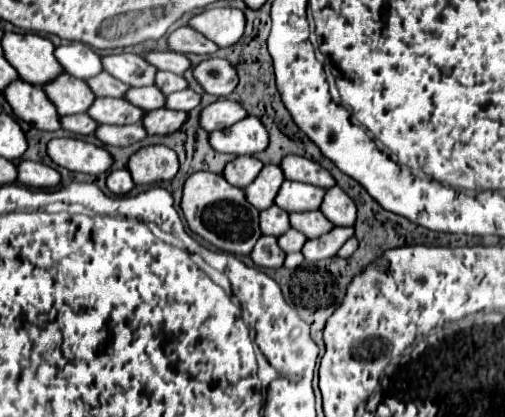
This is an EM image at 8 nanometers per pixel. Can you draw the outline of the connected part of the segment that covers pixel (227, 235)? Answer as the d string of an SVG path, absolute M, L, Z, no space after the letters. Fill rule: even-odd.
M194 173L186 179L182 211L188 221L188 227L220 251L246 255L254 249L256 241L262 235L258 227L258 211L246 201L244 191L230 185L222 175L216 173Z

